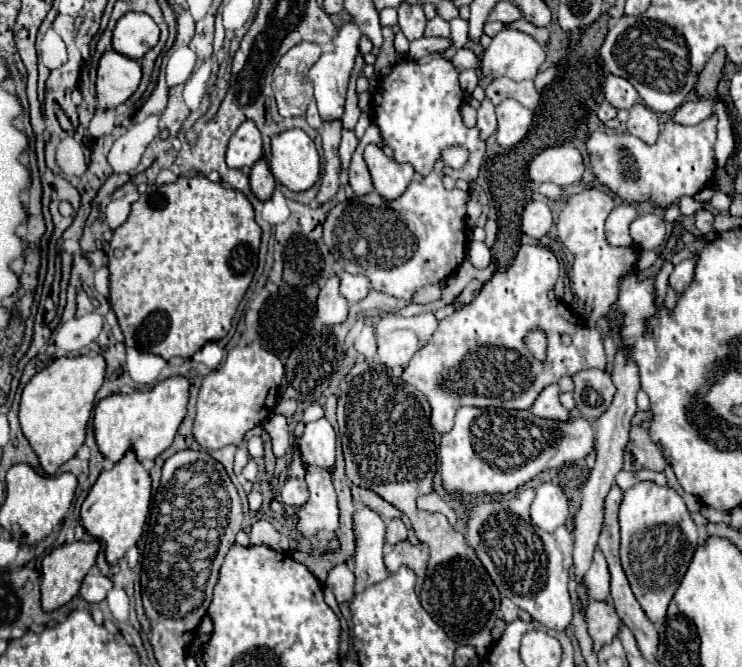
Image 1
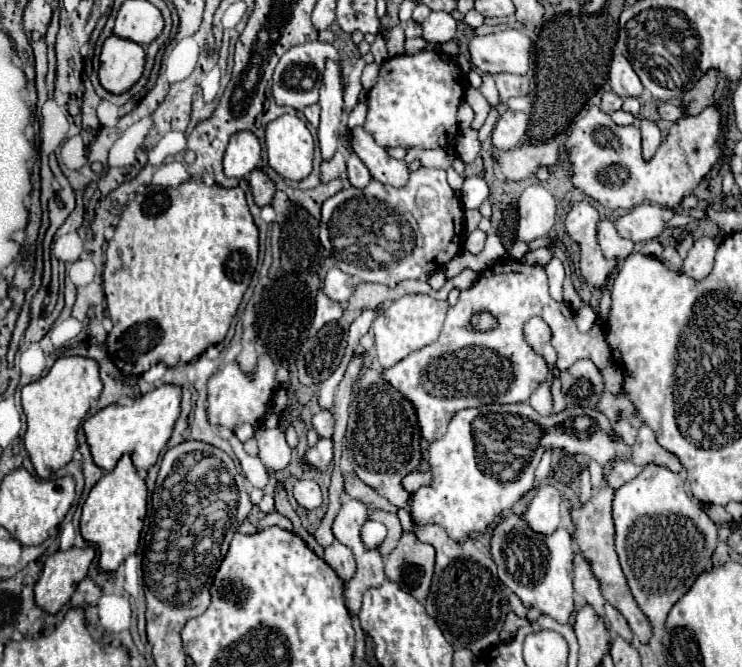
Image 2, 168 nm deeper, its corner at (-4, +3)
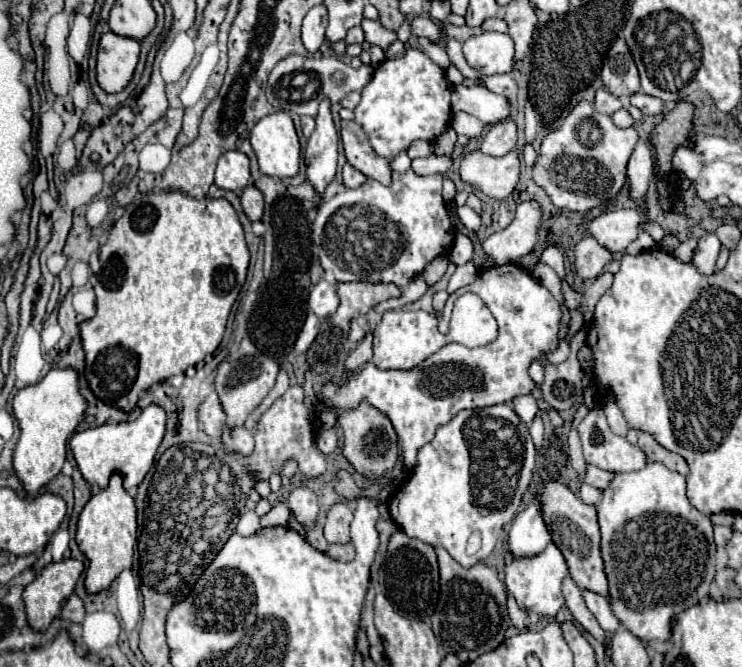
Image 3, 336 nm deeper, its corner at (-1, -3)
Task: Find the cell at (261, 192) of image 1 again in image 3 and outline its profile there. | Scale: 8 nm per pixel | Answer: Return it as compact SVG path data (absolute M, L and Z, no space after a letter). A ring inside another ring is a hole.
M253 184L247 186L241 194L241 206L243 206L243 212L247 214L247 218L251 222L261 220L261 216L263 216L263 194Z

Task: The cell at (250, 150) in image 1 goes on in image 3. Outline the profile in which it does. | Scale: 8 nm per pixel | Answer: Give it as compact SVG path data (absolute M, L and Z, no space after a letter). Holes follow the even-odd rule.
M239 150L225 152L217 162L215 184L223 190L231 190L231 192L239 194L239 190L243 190L245 186L251 184L249 158Z

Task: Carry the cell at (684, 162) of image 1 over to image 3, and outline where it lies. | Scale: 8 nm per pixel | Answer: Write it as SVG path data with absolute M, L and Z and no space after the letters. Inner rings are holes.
M579 102L569 110L561 128L551 130L531 168L533 182L547 192L557 208L587 212L615 198L627 182L627 162L637 144L635 128L617 128L607 114L601 114L589 102Z

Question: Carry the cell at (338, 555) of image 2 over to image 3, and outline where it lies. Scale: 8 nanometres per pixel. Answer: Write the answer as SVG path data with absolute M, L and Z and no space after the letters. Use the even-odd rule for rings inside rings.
M347 542L347 544L331 544L327 548L327 556L337 558L337 560L351 560L355 556L355 550L353 550L351 542Z

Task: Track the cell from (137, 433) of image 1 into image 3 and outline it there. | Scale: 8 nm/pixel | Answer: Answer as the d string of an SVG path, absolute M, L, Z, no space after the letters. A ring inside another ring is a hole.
M147 406L141 416L133 422L121 422L121 424L103 424L99 428L91 428L91 430L83 430L73 434L73 438L69 440L69 446L73 450L75 462L79 472L83 474L85 482L89 486L97 486L97 488L105 488L111 474L119 474L123 478L123 486L125 490L135 496L137 486L141 484L141 480L145 478L145 474L151 470L157 448L163 440L165 434L165 410L161 406Z

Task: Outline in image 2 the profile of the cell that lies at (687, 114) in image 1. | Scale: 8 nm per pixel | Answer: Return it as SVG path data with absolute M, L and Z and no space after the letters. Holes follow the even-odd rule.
M660 102L658 106L658 112L664 120L668 122L676 122L684 116L684 106L678 106L678 104L672 104L672 102Z

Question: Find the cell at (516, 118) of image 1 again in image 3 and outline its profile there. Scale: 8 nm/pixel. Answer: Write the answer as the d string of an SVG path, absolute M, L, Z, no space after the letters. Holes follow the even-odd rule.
M503 120L489 128L489 132L483 136L481 152L489 156L505 156L515 148L517 142L517 126L513 120Z

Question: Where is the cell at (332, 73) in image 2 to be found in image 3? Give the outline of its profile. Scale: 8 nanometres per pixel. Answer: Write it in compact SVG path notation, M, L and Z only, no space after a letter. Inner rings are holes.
M323 100L319 104L317 114L317 126L307 140L305 148L305 166L307 166L307 182L313 186L313 190L321 196L325 188L333 182L337 172L337 146L339 136L331 118L331 104L329 100Z

